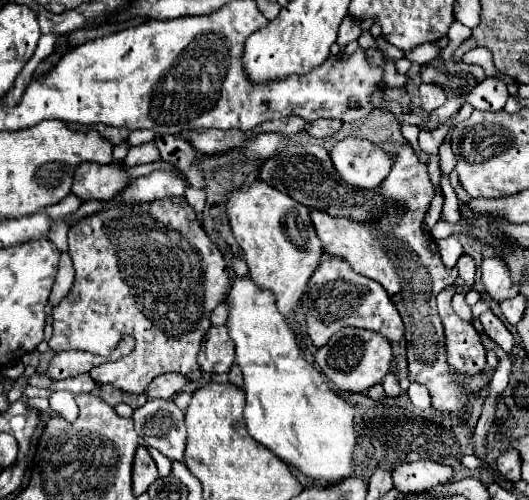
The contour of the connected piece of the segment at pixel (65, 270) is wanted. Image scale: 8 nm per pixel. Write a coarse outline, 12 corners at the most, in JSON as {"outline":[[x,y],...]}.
{"outline":[[61,254],[49,306],[57,306],[73,286],[71,256]]}

